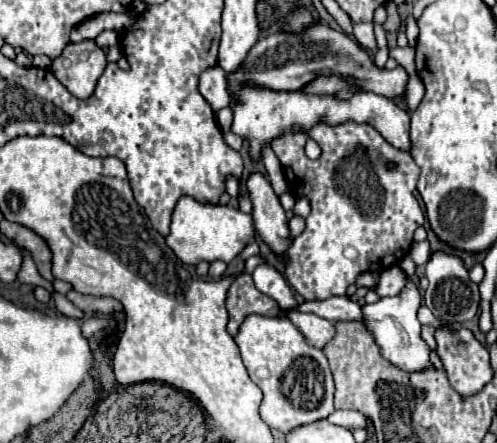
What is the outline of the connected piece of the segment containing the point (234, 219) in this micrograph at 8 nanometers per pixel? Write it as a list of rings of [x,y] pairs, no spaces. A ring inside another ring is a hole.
[[[181,196],[171,214],[169,234],[165,236],[167,246],[175,252],[175,256],[189,266],[199,262],[231,262],[245,244],[255,240],[255,226],[251,214],[243,214],[241,210],[229,204],[211,204],[211,202],[197,202],[191,196]]]

